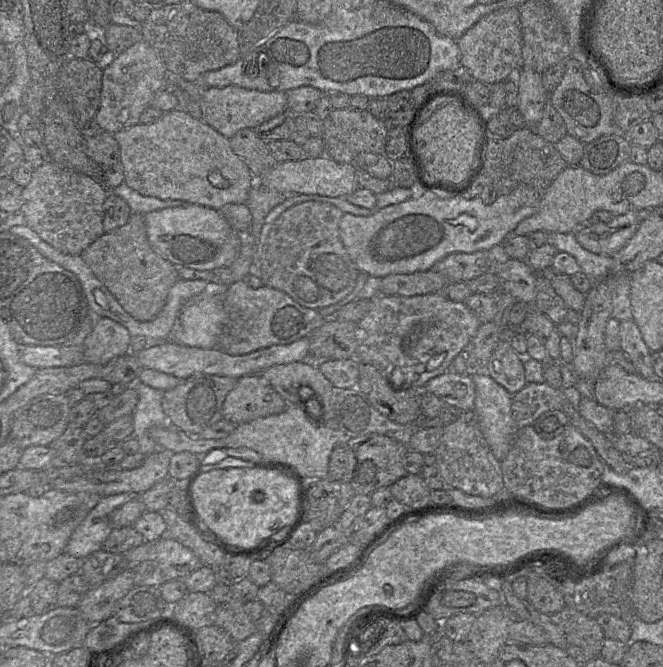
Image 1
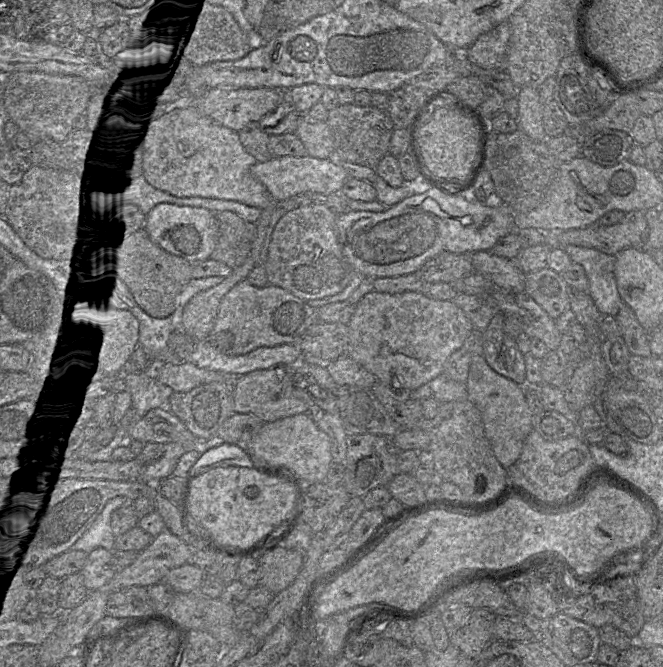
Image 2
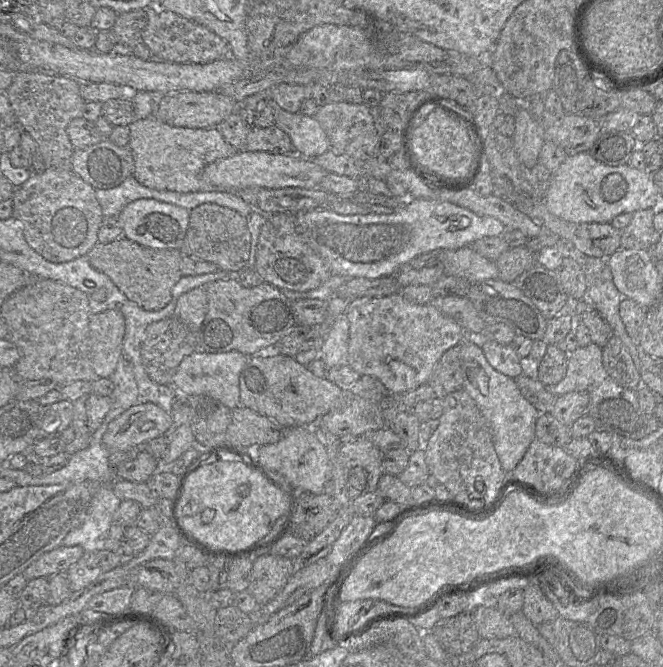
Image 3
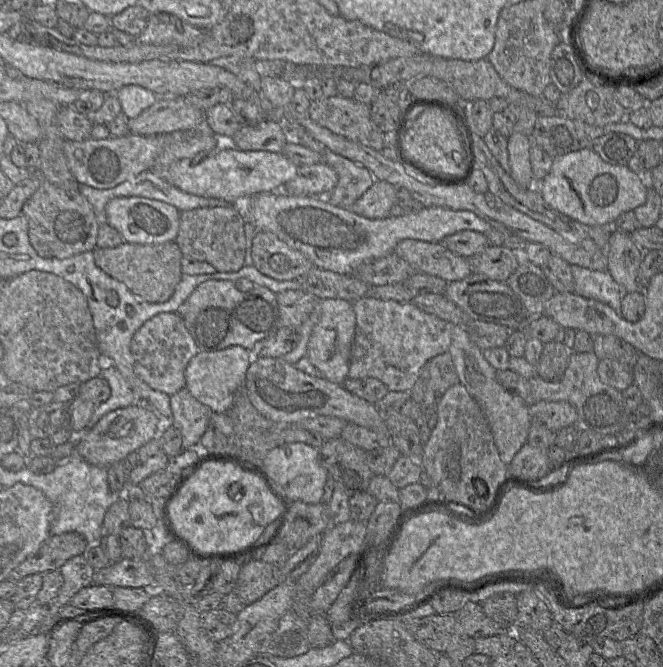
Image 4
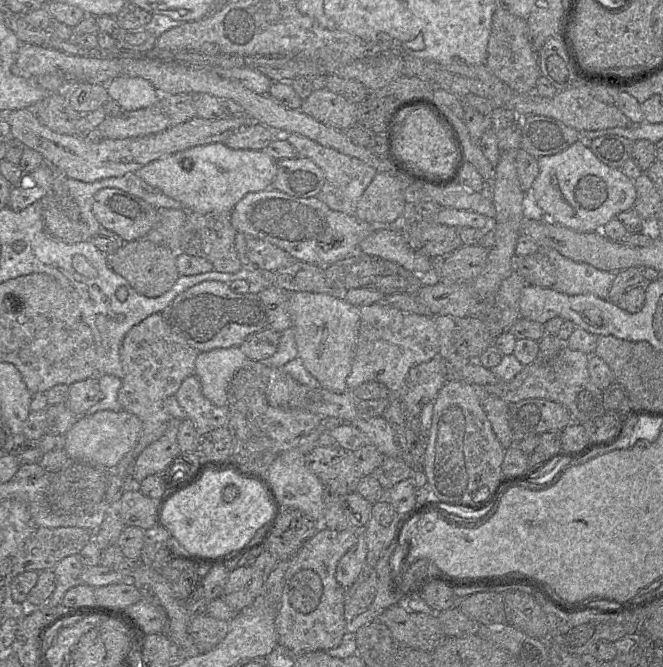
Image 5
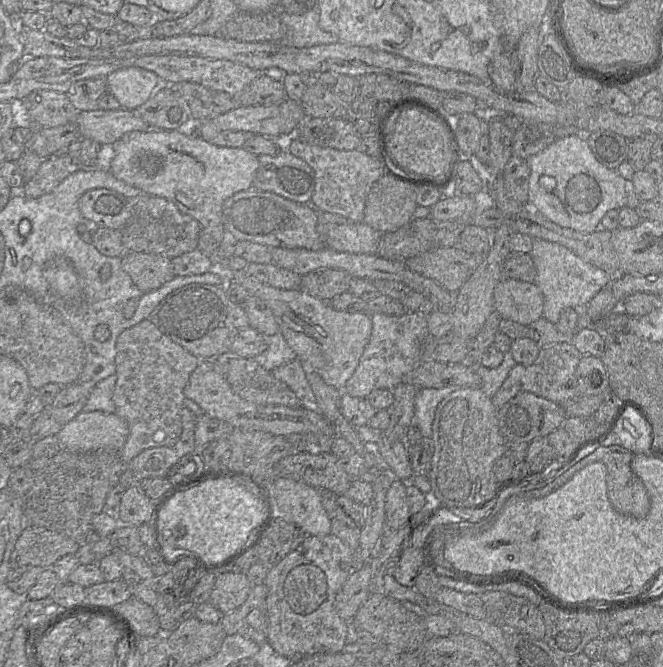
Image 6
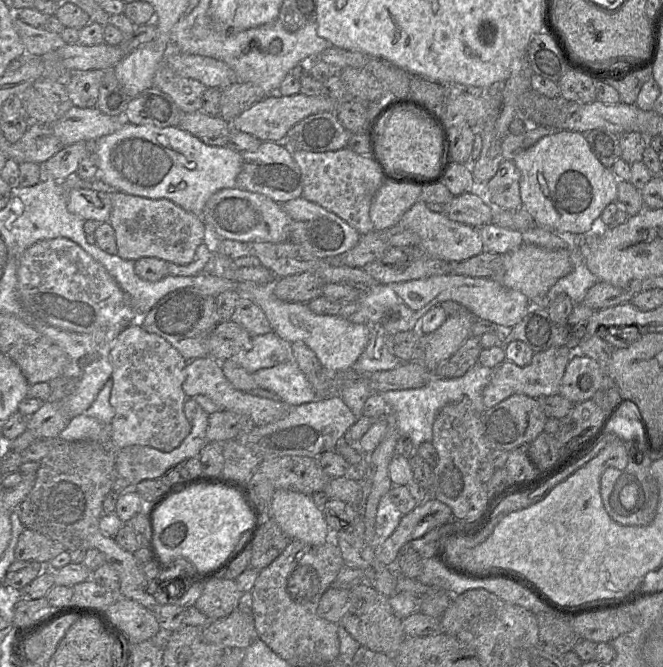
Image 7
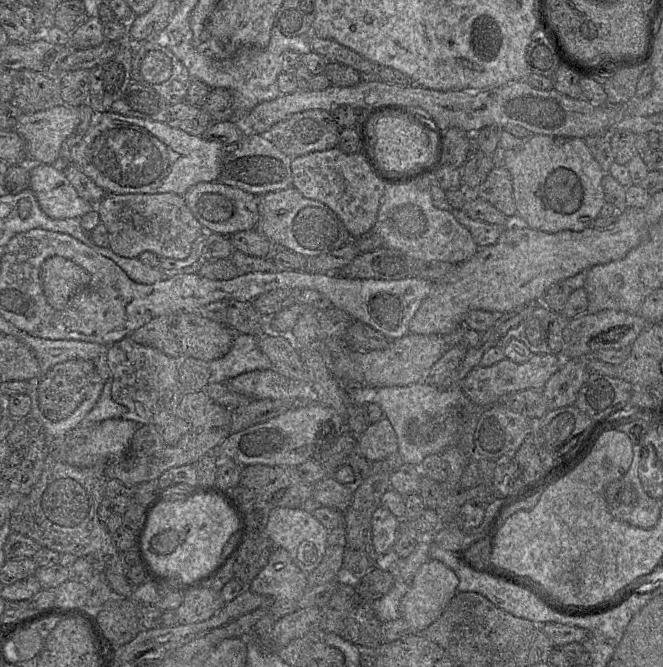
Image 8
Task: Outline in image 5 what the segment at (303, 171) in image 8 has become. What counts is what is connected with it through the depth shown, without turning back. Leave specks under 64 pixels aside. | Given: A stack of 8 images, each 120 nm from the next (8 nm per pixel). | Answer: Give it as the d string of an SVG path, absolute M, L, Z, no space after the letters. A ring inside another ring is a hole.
M288 133L287 141L295 147L298 157L311 159L324 173L325 182L317 197L332 210L355 215L357 203L378 173L377 170L358 158L340 153L333 148L325 147L303 135Z

